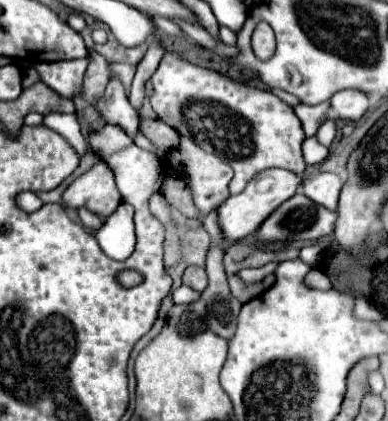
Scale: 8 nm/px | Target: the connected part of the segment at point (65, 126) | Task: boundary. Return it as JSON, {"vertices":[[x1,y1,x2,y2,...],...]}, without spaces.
{"vertices":[[63,113,45,115,45,125,51,127,55,133,63,135,73,145,73,149,79,153,79,157,89,153,89,145,85,141,85,137,81,135,81,129,79,129,79,123,75,119,75,113,71,113,71,115,63,115]]}

